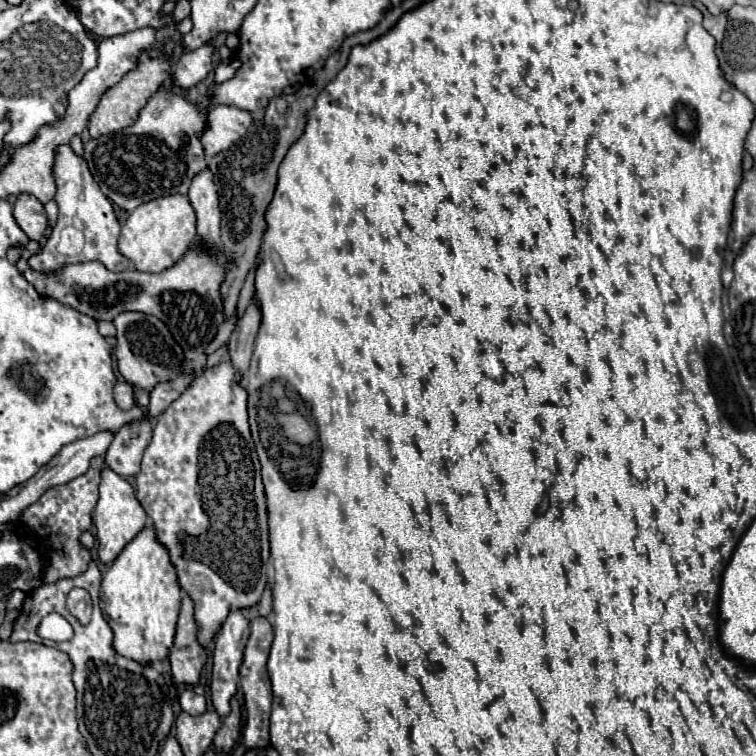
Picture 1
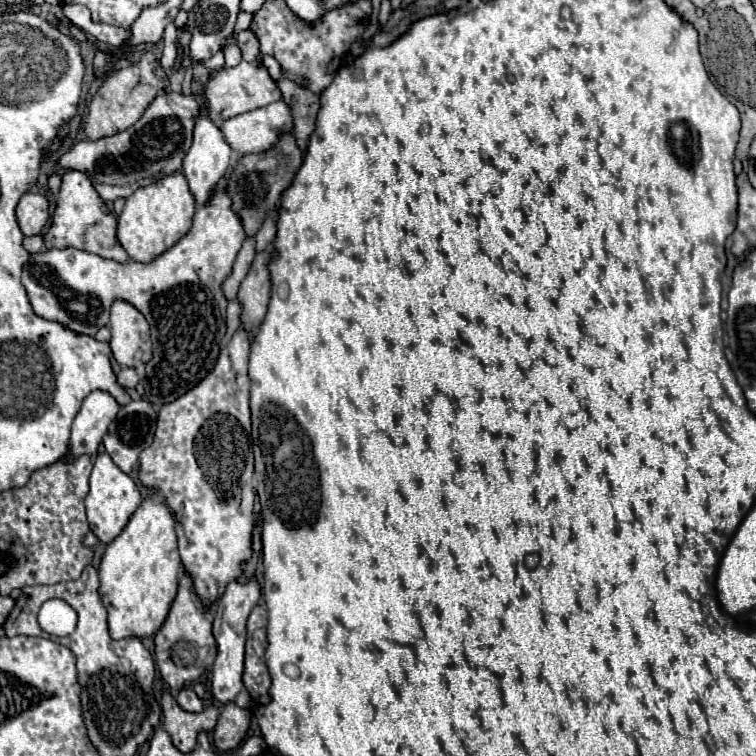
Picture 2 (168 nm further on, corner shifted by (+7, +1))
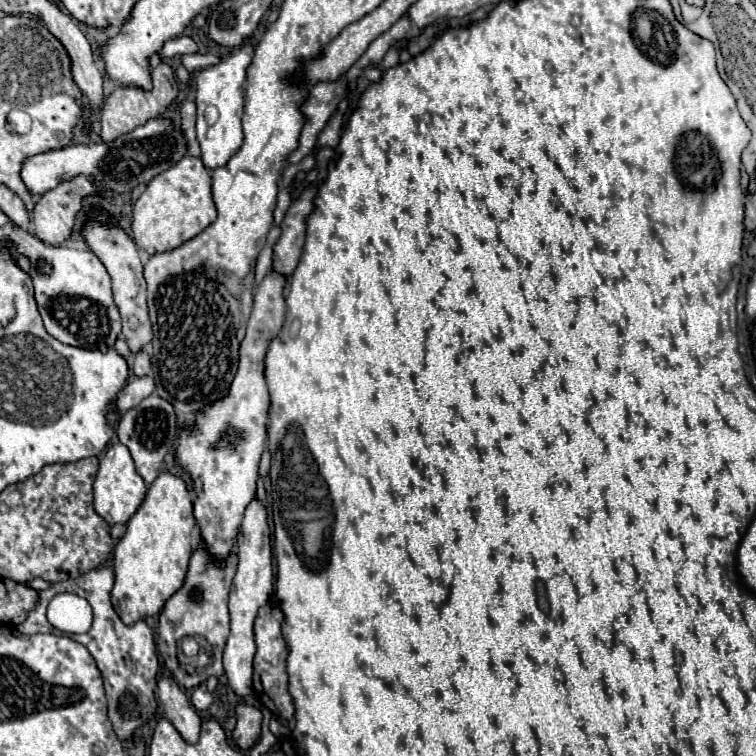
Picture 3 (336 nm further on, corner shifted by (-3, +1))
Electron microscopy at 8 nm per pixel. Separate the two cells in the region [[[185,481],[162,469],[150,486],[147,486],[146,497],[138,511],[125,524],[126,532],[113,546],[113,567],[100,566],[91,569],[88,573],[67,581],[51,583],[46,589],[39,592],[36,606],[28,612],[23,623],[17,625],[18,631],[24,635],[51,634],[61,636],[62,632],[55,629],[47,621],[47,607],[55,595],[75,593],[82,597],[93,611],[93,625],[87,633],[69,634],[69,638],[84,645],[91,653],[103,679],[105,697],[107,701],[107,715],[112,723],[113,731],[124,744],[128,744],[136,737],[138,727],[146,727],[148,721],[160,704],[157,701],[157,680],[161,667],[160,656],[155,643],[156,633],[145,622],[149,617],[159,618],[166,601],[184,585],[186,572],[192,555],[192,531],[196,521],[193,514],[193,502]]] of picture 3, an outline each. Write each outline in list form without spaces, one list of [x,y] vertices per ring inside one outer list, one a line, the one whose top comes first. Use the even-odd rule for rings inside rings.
[[[162,469],[150,486],[138,511],[125,524],[126,532],[113,546],[114,585],[111,602],[124,625],[149,617],[159,618],[166,601],[184,585],[192,555],[192,531],[196,521],[185,481]]]
[[[100,566],[76,579],[51,583],[39,592],[36,606],[28,612],[24,622],[17,625],[17,629],[24,635],[40,633],[61,636],[62,632],[47,621],[49,601],[55,595],[62,593],[75,593],[76,596],[88,601],[93,611],[91,629],[84,634],[69,634],[68,636],[84,645],[84,648],[91,653],[103,679],[108,719],[118,739],[128,744],[128,739],[132,742],[138,733],[134,731],[142,726],[144,729],[160,706],[157,701],[157,680],[162,663],[157,652],[157,643],[155,643],[156,633],[151,630],[145,620],[138,621],[132,626],[124,625],[114,611],[111,602],[111,589],[114,581],[113,568]]]

